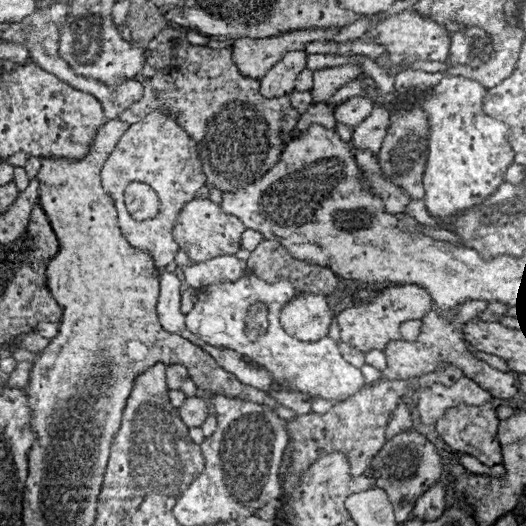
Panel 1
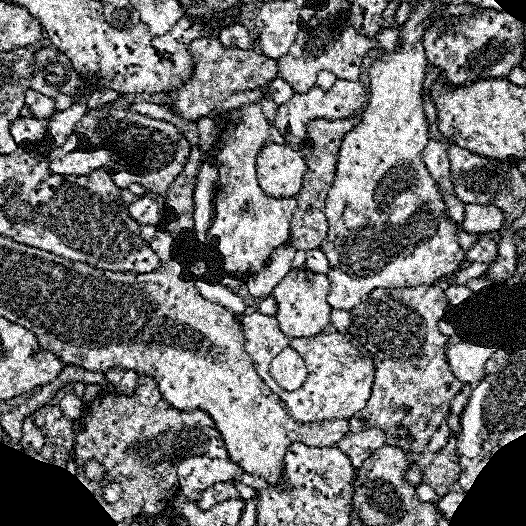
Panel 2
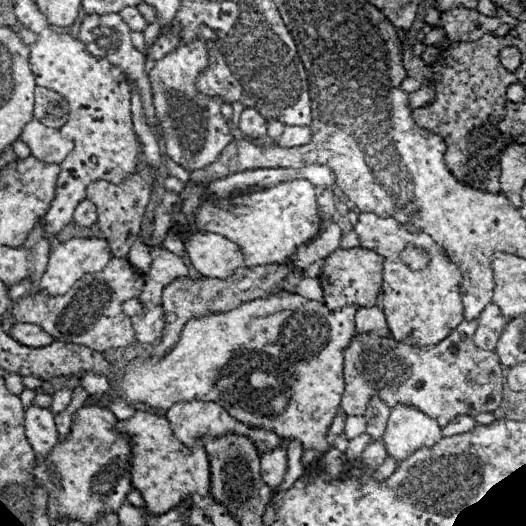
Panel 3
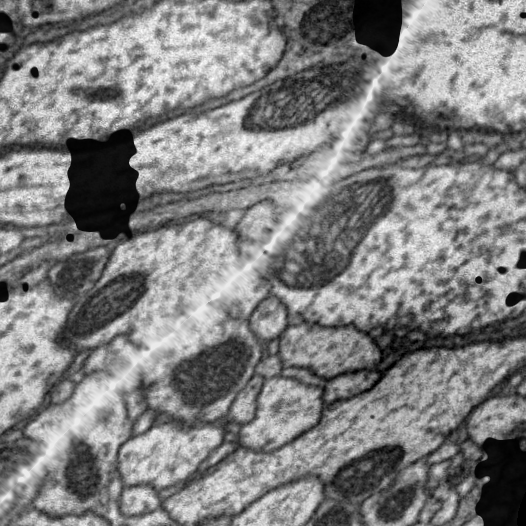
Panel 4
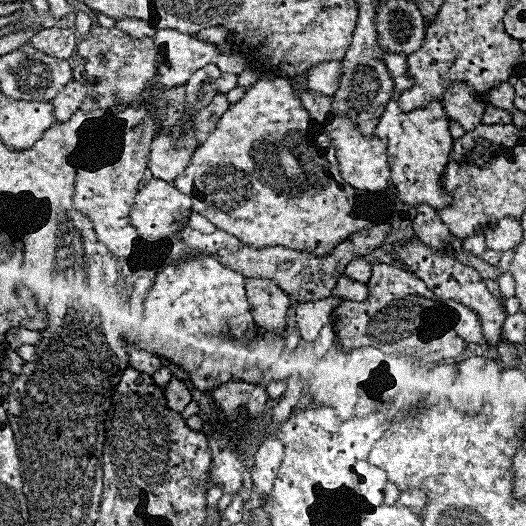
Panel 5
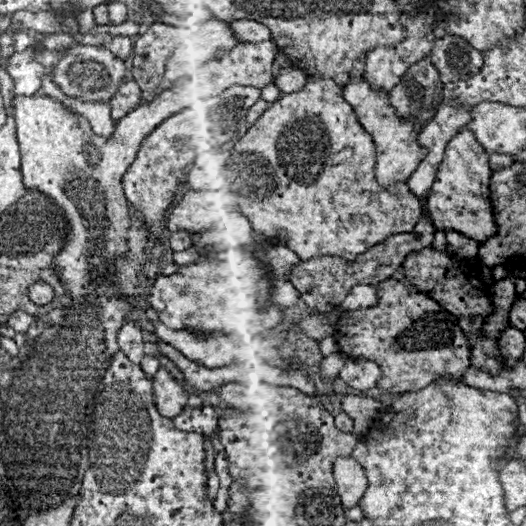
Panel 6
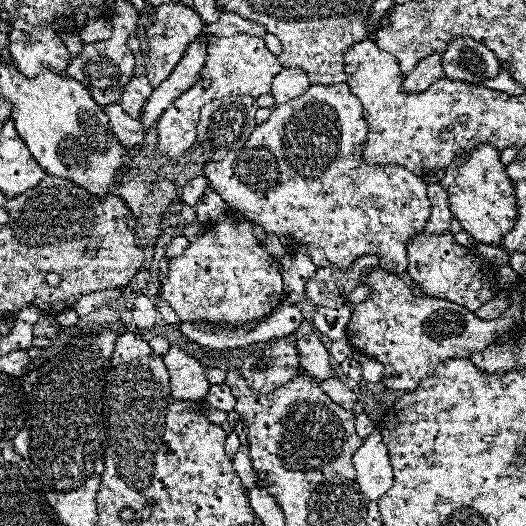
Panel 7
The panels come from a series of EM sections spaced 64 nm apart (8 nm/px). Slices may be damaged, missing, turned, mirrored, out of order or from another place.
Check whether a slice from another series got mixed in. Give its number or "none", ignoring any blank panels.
4

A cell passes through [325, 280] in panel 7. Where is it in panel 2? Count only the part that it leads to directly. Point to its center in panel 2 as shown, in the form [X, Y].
[308, 229]

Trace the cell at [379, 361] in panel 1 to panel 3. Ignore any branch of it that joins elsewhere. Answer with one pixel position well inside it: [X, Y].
[138, 258]

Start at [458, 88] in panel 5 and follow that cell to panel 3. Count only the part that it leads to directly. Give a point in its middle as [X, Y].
[132, 518]

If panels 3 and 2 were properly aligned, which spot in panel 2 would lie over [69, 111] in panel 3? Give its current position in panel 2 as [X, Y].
[126, 30]

